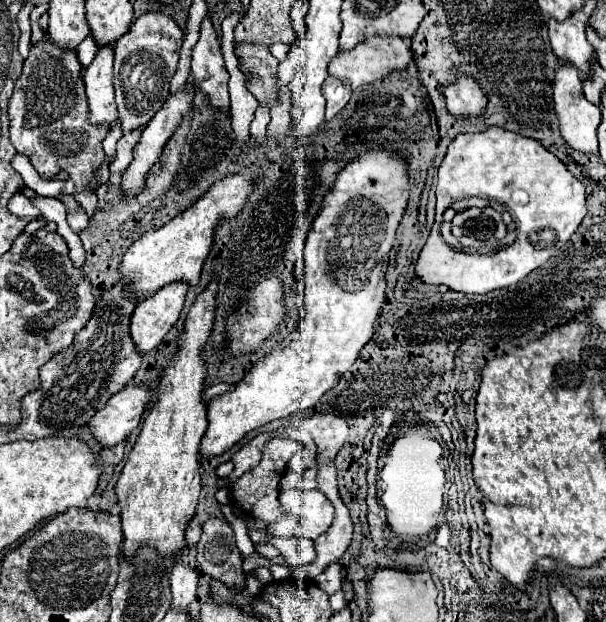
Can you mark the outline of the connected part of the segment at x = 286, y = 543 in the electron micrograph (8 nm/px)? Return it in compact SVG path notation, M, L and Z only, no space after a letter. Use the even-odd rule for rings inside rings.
M281 537L281 543L273 543L279 553L287 559L287 563L291 567L299 567L299 565L305 565L305 563L311 563L315 559L315 549L313 549L313 543L309 539L299 539L299 537L291 537L291 539L285 539Z

